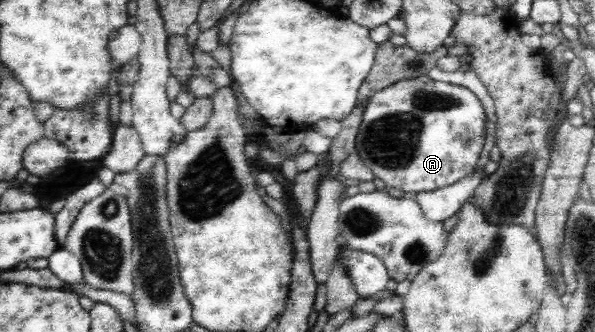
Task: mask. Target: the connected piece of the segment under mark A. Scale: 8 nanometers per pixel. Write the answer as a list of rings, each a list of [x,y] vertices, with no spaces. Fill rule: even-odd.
[[[428,75],[405,78],[372,94],[364,105],[356,137],[356,153],[365,167],[388,187],[407,195],[430,192],[451,185],[473,172],[484,144],[486,112],[477,94],[467,86],[432,81]]]

